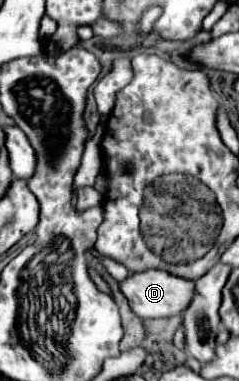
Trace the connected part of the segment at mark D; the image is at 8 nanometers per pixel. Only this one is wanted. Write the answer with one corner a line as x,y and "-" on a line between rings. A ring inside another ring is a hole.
148,269
142,273
134,273
132,277
128,277
126,281
120,283
122,293
126,295
126,299
130,301
130,307
136,315
140,315
142,319
154,319
154,317
174,317
184,313
184,309
188,309
188,301
192,301
192,293
194,289
194,281
176,277
168,271
160,271
160,269

